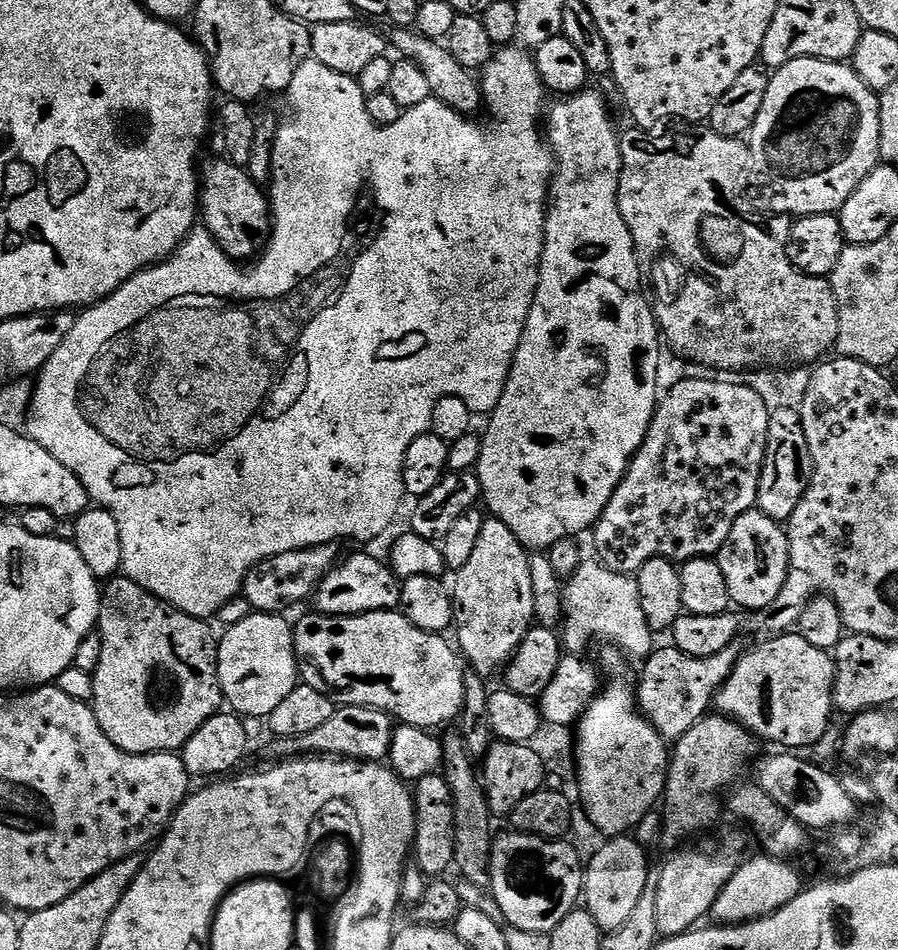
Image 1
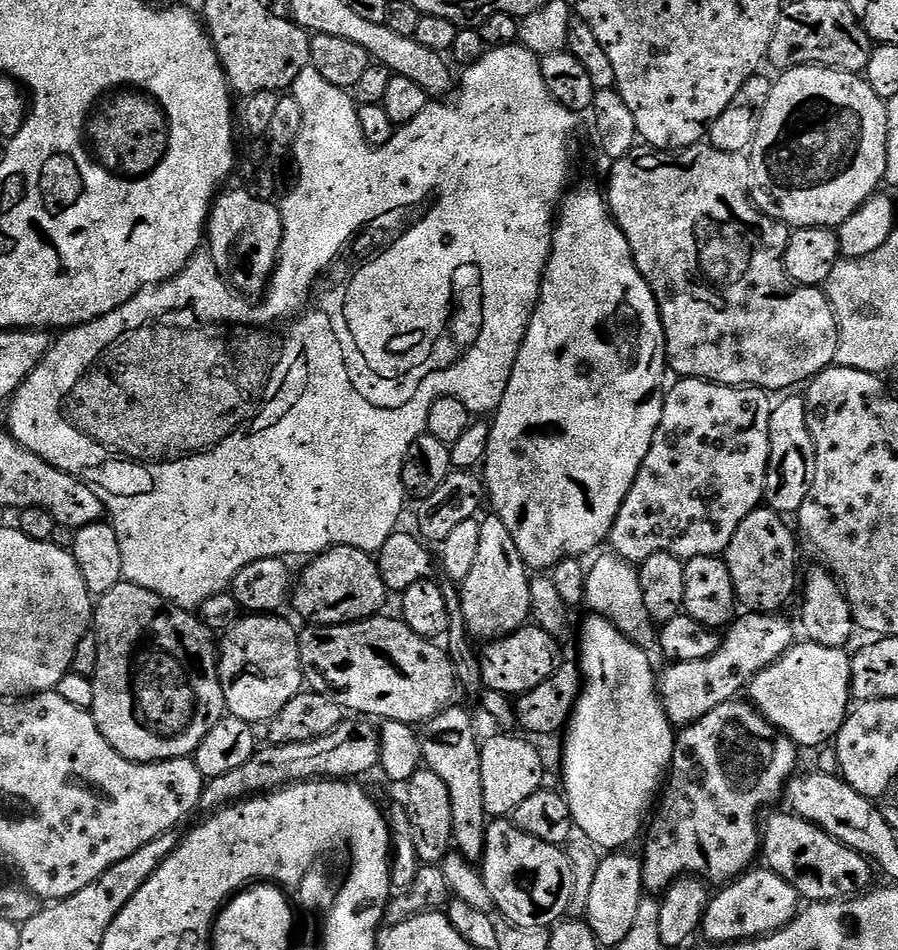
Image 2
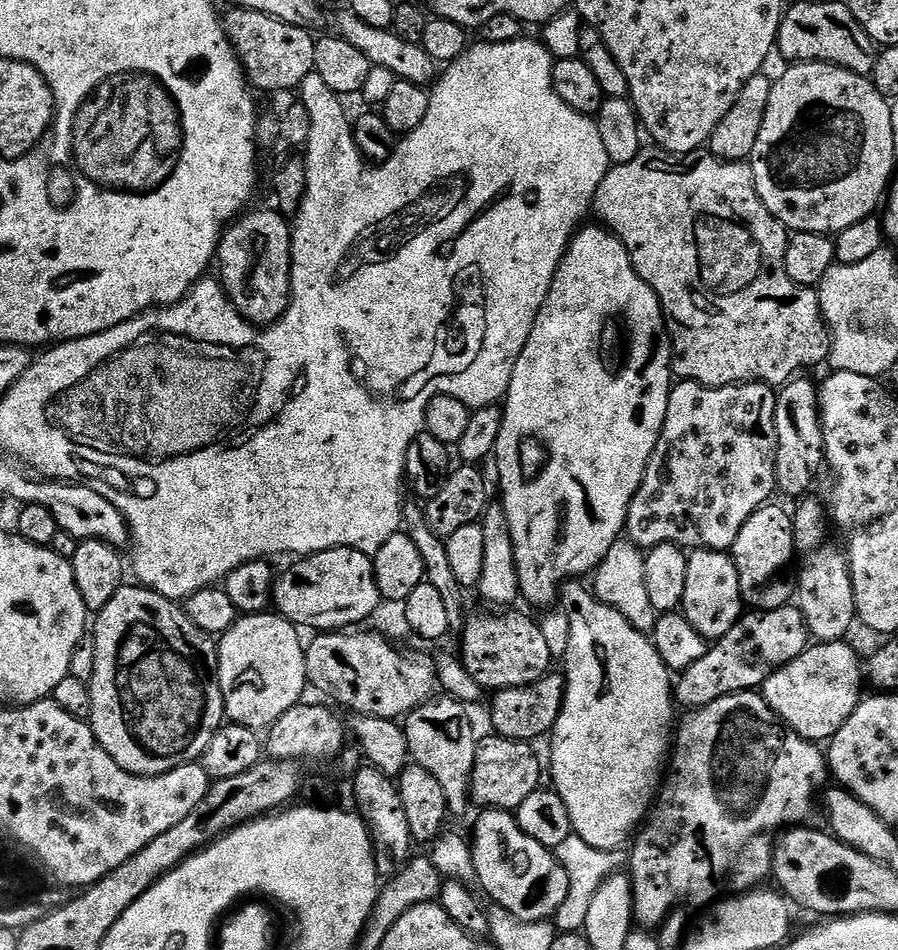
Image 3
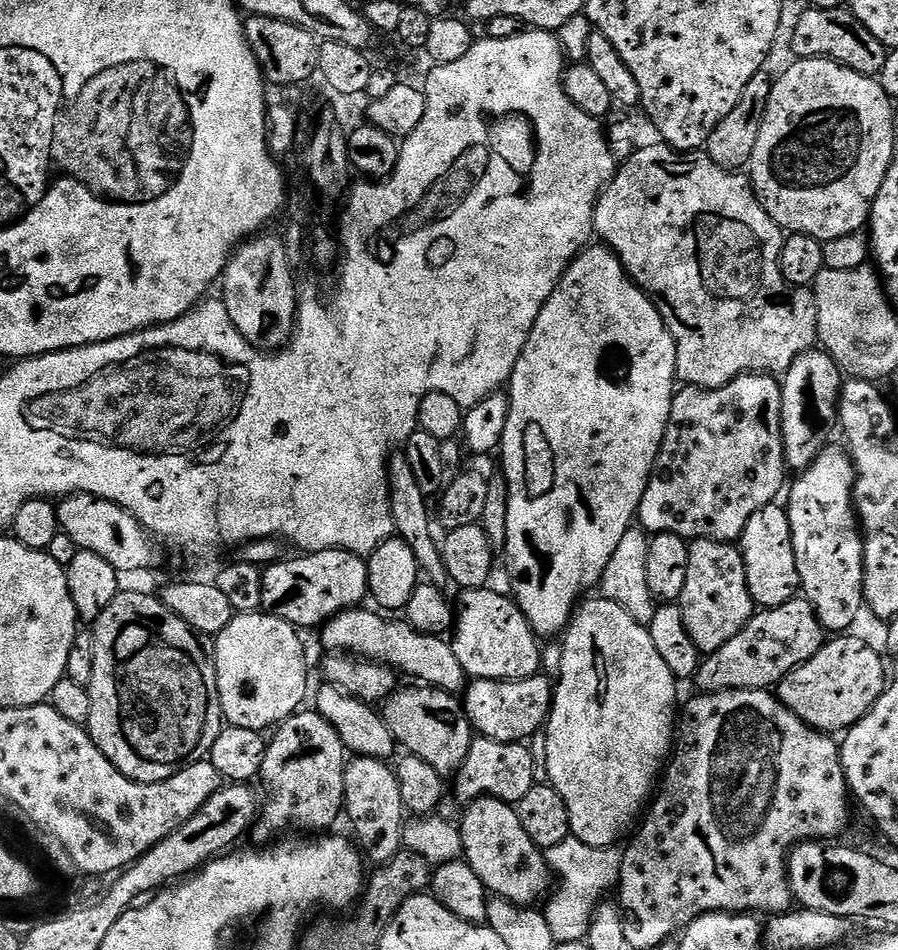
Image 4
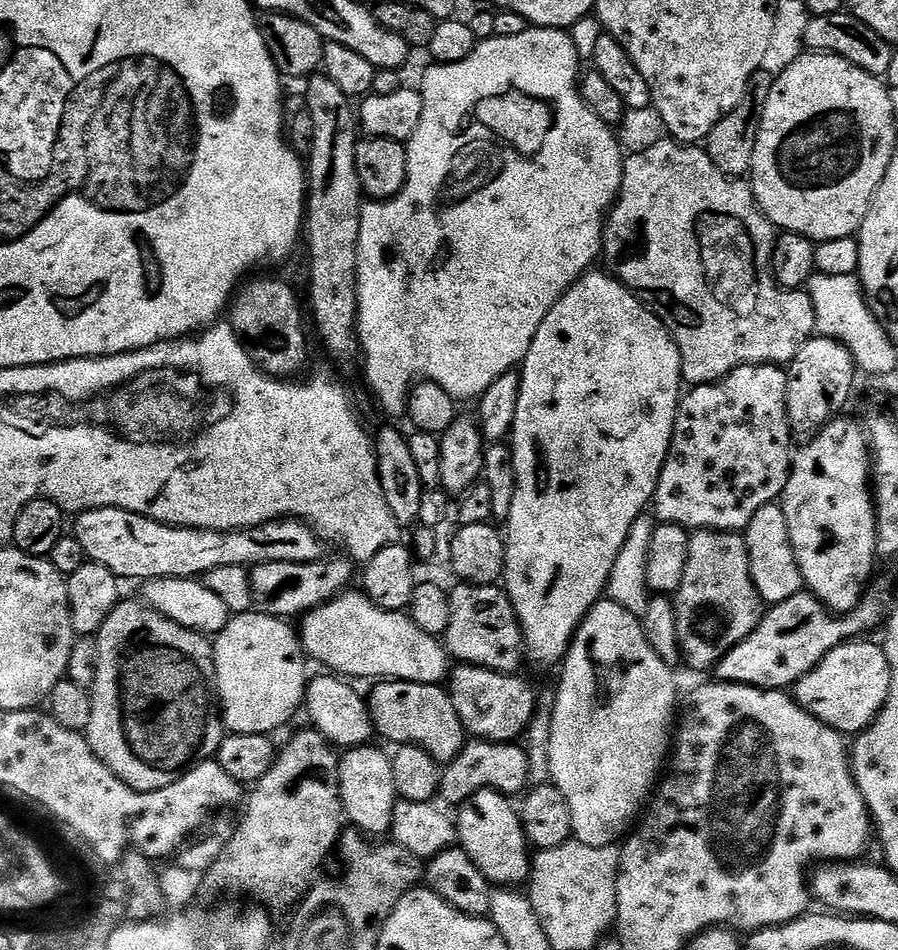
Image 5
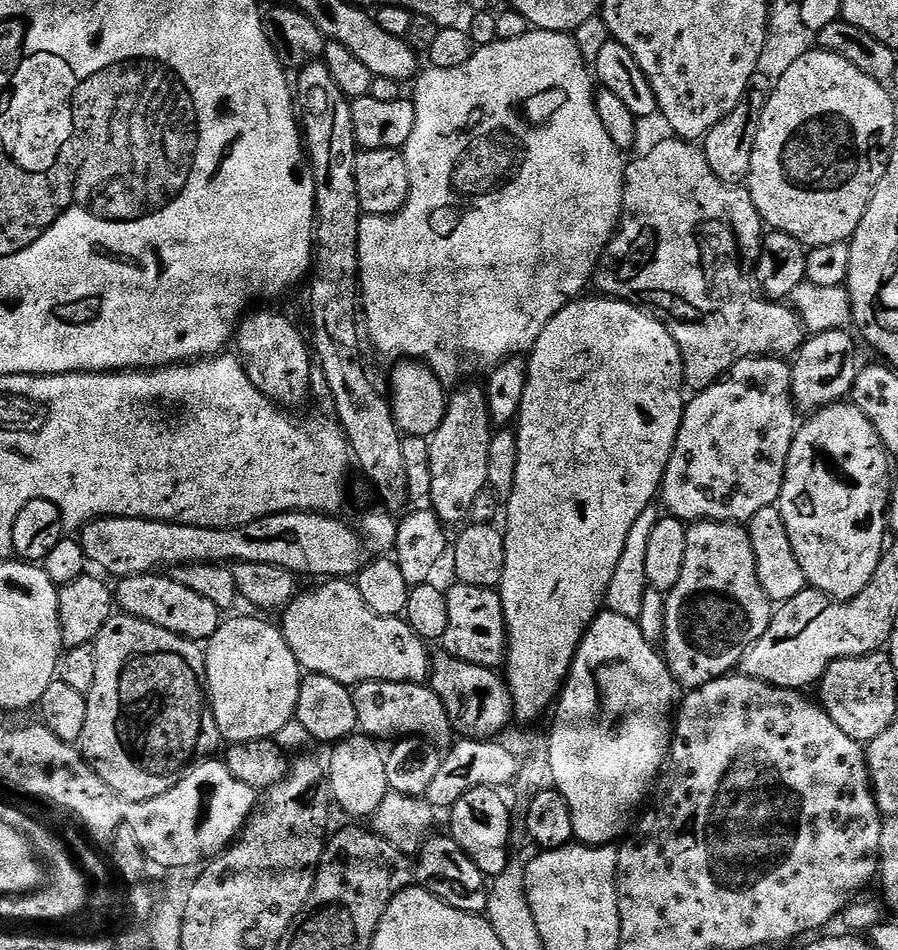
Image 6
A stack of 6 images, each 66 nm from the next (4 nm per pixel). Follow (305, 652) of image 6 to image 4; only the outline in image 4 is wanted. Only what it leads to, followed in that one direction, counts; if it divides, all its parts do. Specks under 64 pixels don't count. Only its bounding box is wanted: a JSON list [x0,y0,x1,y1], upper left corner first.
[323,608,470,694]

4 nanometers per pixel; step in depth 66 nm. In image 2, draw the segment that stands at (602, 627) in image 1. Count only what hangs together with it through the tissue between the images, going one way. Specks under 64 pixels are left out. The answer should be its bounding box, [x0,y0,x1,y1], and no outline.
[583,554,658,650]

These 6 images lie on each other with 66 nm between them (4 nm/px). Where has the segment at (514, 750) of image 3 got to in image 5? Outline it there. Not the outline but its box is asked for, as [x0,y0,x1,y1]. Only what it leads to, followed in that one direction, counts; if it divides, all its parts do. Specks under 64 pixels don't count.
[439,739,529,804]

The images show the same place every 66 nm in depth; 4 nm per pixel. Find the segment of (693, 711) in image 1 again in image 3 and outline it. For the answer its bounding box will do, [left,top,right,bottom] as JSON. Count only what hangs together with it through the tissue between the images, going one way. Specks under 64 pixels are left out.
[674,606,810,710]

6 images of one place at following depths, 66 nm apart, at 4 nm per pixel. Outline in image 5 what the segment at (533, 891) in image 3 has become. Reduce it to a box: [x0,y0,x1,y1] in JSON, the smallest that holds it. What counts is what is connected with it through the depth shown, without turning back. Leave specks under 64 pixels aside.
[454,788,530,886]

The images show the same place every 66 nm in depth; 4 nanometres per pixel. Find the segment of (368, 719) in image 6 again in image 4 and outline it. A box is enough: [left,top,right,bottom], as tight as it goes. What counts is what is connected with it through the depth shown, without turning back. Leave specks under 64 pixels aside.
[382,686,474,778]

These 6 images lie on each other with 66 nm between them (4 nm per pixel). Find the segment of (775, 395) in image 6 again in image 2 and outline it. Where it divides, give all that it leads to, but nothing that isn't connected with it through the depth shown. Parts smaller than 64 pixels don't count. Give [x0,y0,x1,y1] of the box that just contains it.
[607,378,774,566]

